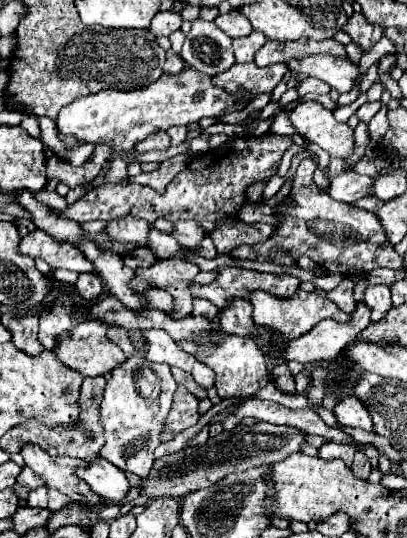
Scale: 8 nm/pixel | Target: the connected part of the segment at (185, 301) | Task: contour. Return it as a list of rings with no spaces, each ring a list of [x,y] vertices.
[[[157,259],[151,267],[137,269],[135,283],[139,289],[155,285],[169,291],[175,299],[175,311],[171,313],[171,317],[183,319],[193,311],[193,295],[189,293],[189,283],[193,283],[193,277],[197,273],[199,267],[195,263],[187,263],[183,259]]]

